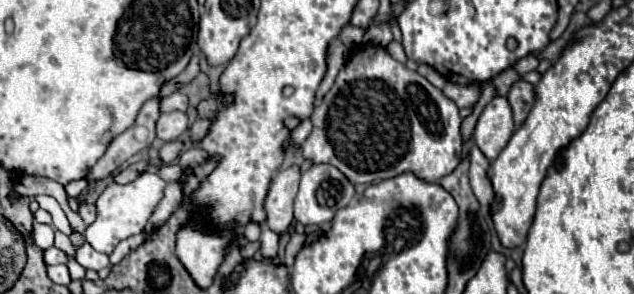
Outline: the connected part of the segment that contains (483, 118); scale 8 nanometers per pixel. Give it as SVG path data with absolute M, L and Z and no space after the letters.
M497 96L481 112L477 126L473 130L473 138L479 150L485 154L485 158L493 162L493 158L497 158L501 148L511 138L513 130L515 130L515 124L513 124L511 106L507 98Z

